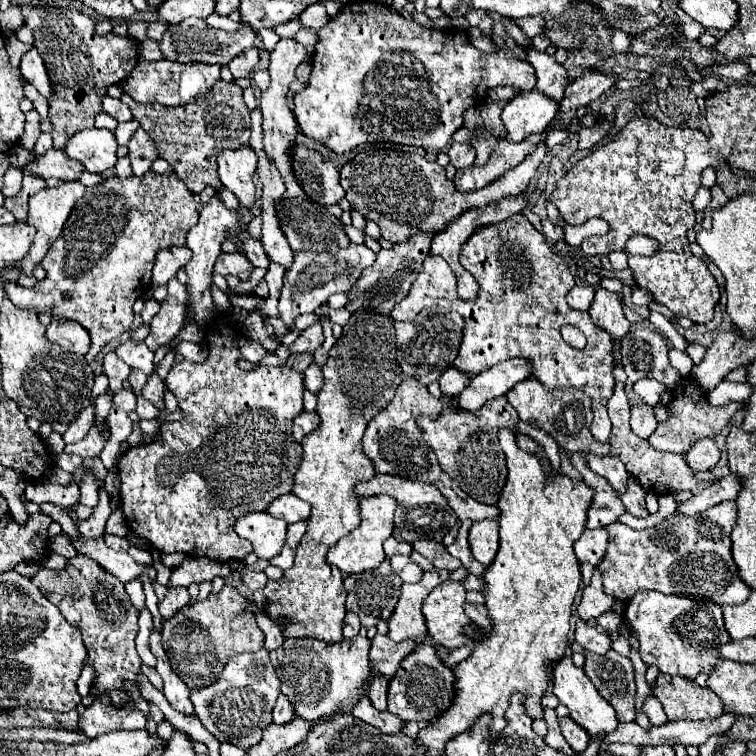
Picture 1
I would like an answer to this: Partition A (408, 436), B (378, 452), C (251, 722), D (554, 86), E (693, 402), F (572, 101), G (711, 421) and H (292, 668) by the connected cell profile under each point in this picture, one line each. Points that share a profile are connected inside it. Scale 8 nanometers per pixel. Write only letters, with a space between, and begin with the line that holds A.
A B
C
D
E G
F
H

